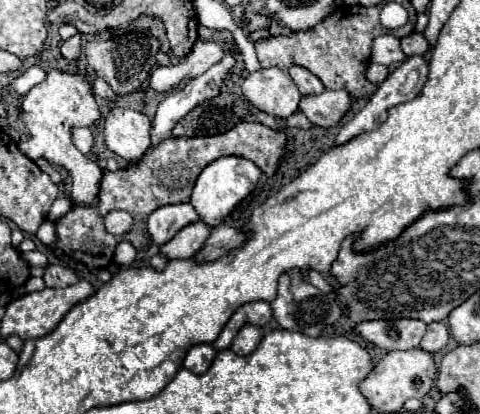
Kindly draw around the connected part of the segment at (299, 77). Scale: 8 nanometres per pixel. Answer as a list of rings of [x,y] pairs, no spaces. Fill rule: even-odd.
[[[292,66],[288,70],[288,74],[296,82],[296,86],[300,88],[302,96],[314,96],[314,94],[322,94],[326,90],[324,84],[310,70],[306,70],[302,66]]]

